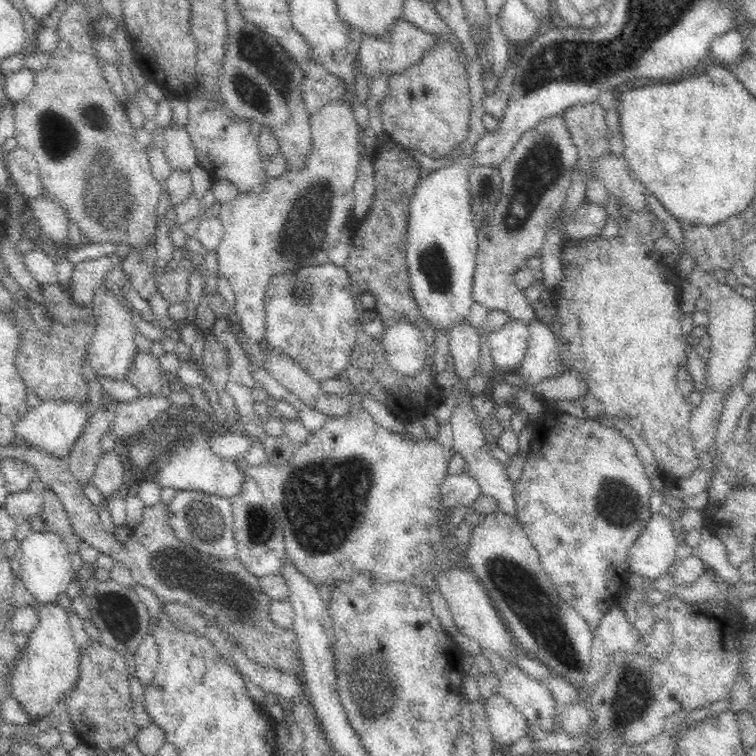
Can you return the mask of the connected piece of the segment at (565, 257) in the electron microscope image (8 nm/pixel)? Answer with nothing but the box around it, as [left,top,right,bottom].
[549,207,700,478]

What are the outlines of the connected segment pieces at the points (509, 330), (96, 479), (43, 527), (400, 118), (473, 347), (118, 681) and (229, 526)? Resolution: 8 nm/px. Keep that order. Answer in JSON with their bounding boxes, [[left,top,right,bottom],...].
[[488,319,529,371],[91,449,124,499],[28,484,85,556],[378,37,472,160],[449,319,479,380],[65,638,139,752],[168,491,237,560]]

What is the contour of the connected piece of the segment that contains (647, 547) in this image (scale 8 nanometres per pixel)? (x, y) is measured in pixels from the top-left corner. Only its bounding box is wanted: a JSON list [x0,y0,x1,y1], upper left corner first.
[630,513,681,582]

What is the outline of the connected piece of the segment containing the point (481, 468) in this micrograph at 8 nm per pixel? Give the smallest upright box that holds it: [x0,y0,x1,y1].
[451,401,514,516]

